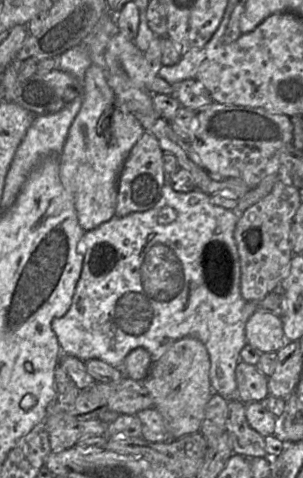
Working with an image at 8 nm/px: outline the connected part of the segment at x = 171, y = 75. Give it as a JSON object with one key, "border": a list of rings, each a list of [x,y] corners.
{"border":[[[223,17],[214,35],[204,47],[189,51],[181,56],[179,61],[174,65],[163,65],[158,71],[158,76],[169,84],[187,79],[195,79],[200,64],[221,43],[229,20],[230,17]]]}

